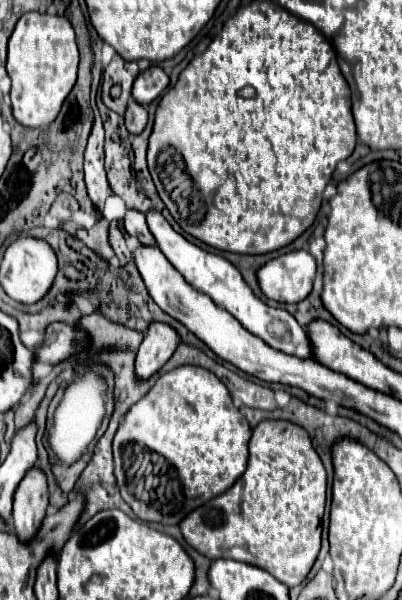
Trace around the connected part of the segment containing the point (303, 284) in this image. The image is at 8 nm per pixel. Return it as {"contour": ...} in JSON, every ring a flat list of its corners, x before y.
{"contour":[[304,249,274,257,256,271,262,293,278,303,302,301,312,291,314,277,316,261]]}

